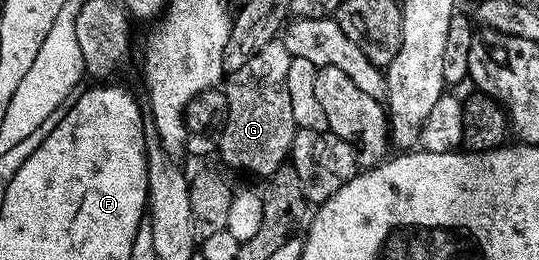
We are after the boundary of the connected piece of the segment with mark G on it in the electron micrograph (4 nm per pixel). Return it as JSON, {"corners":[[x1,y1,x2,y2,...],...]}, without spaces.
{"corners":[[274,39,257,50,245,66,226,77,227,118,217,136,217,156,229,167,270,178,288,161,297,131,286,86,290,62,287,47]]}

